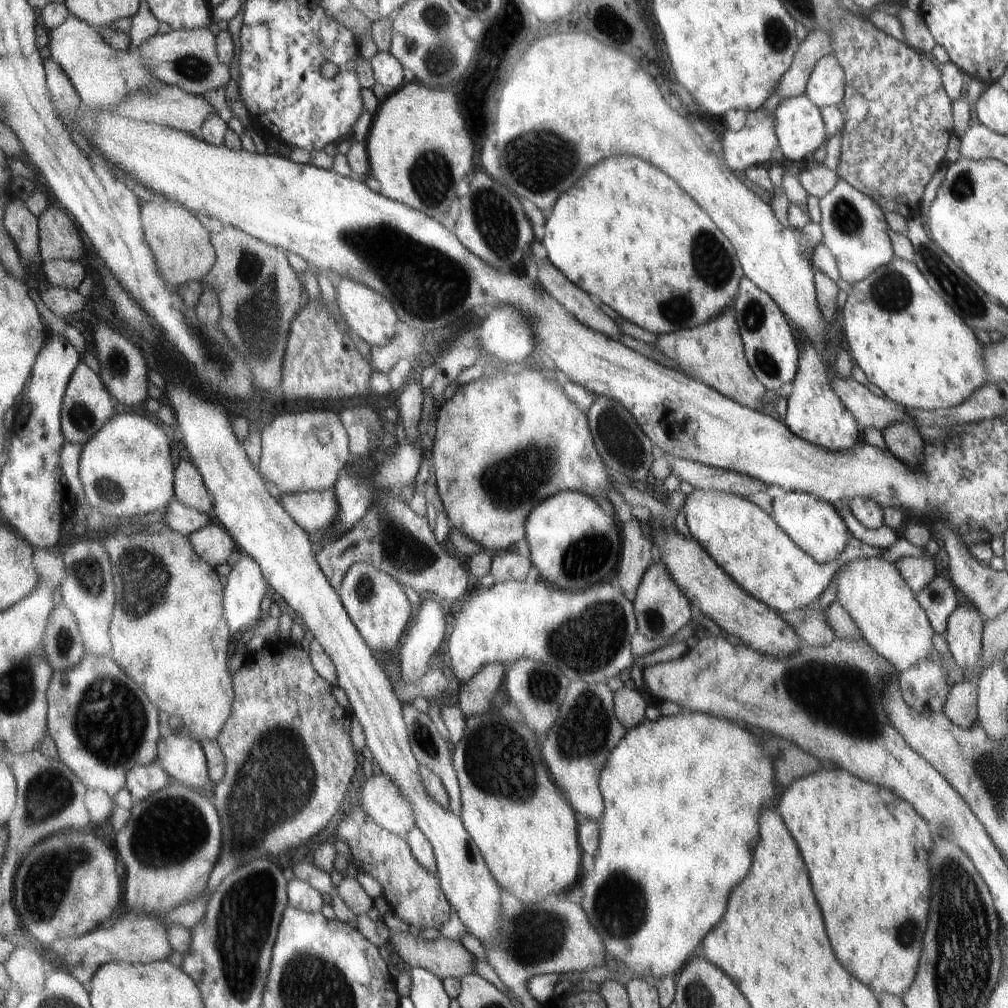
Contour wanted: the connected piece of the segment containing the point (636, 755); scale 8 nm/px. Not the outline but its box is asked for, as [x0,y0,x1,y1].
[581,712,776,978]

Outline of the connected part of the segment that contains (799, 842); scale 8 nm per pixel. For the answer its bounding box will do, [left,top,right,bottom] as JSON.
[778,764,937,996]

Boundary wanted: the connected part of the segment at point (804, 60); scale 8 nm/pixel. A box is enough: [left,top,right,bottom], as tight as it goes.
[776,28,832,100]

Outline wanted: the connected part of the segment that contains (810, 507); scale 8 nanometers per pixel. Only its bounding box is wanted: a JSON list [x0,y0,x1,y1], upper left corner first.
[771,493,853,564]

